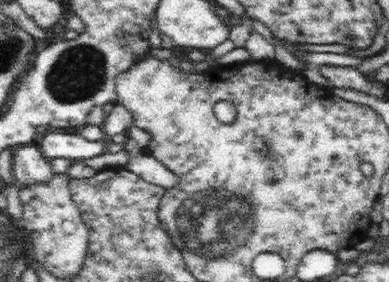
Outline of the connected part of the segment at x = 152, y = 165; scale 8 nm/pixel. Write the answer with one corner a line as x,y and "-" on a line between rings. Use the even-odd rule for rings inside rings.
138,152
132,154
123,168
141,176
146,182
165,189
178,184
178,177
169,168
166,168
165,164
148,154

